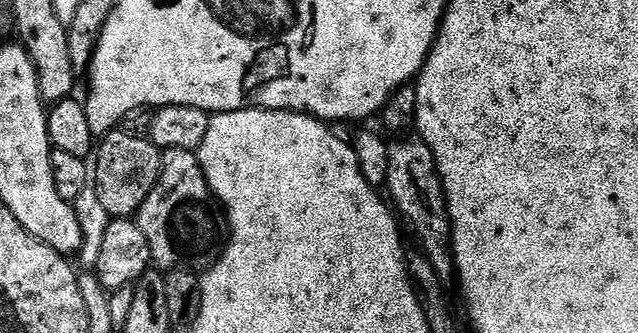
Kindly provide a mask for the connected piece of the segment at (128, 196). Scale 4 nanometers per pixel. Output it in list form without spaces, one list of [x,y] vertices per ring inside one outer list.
[[[116,128],[111,133],[102,135],[100,142],[103,143],[99,142],[94,151],[93,194],[95,190],[95,198],[99,201],[100,208],[111,218],[131,218],[138,215],[145,196],[159,178],[160,151],[154,142],[143,138],[126,134],[123,128]]]

